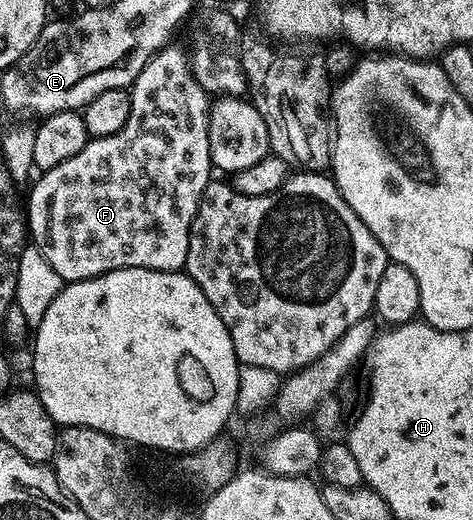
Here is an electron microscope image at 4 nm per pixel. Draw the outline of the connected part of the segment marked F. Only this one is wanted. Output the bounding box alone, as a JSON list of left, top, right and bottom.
[26,45,213,283]

